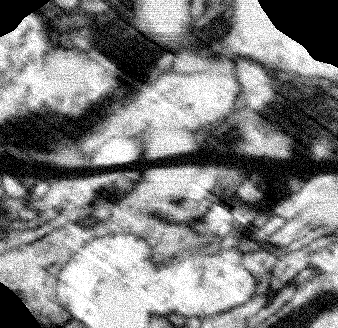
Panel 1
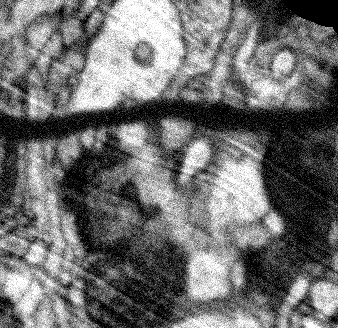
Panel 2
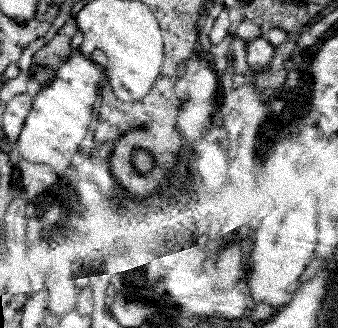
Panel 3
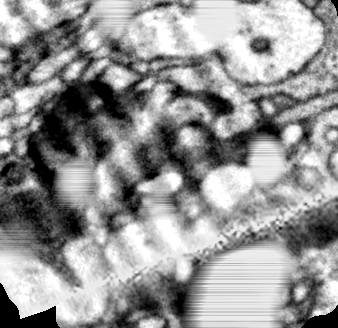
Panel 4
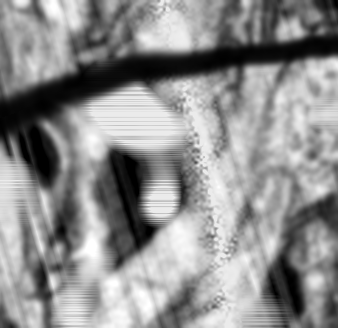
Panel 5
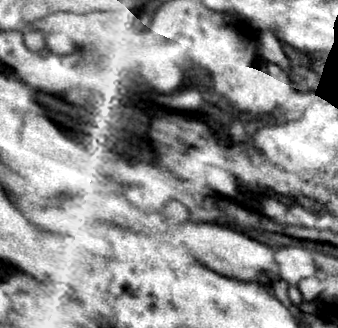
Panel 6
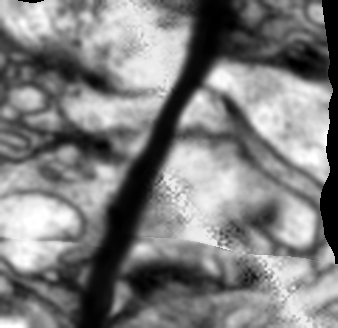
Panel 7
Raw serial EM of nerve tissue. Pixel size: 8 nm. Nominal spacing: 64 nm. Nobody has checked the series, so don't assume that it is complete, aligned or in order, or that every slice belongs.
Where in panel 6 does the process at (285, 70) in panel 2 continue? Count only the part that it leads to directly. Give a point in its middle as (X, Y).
(293, 263)

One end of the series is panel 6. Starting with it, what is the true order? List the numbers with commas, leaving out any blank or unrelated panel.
6, 5, 7, 3, 1, 4, 2

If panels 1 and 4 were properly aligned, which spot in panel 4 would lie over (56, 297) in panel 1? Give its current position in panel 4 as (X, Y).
(325, 28)

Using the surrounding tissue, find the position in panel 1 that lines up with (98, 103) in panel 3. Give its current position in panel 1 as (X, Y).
(162, 262)

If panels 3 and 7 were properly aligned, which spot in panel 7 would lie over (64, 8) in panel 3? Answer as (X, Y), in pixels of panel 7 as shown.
(16, 290)

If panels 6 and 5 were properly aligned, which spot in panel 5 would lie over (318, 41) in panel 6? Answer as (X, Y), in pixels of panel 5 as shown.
(84, 0)

